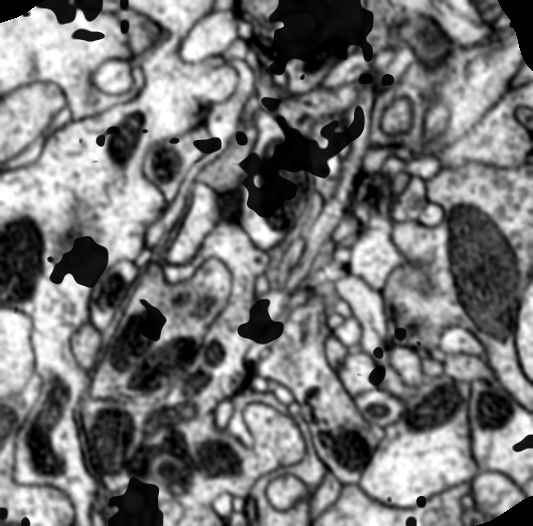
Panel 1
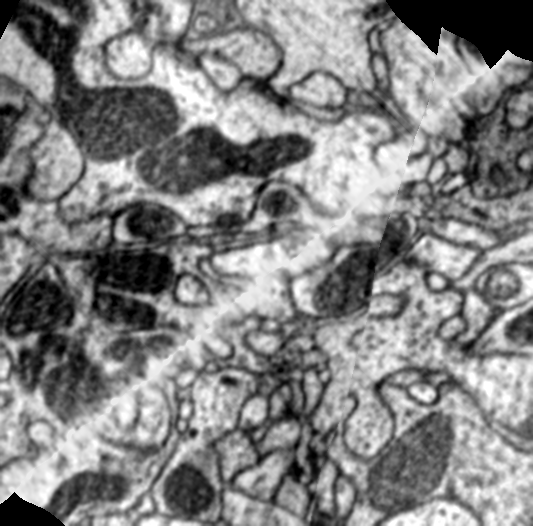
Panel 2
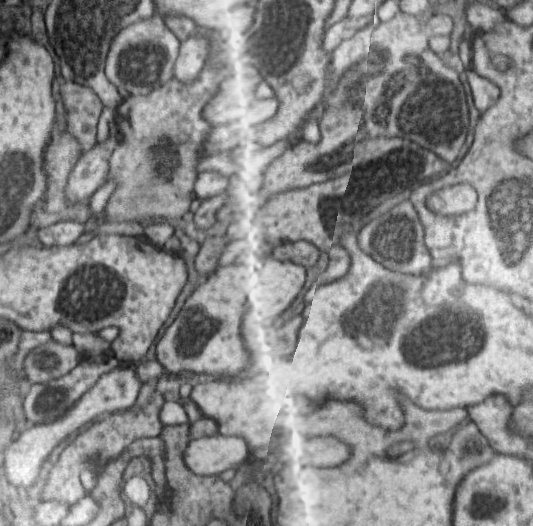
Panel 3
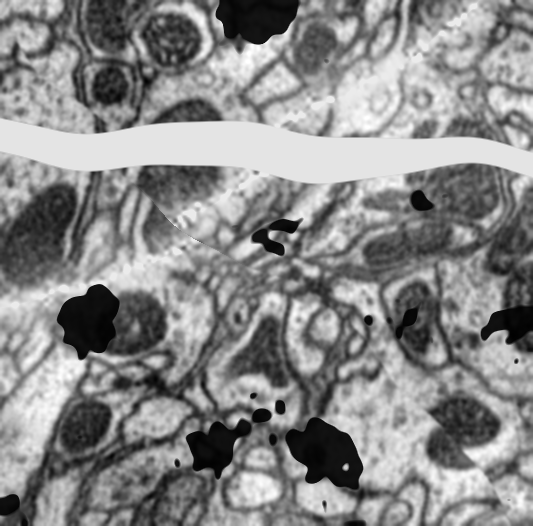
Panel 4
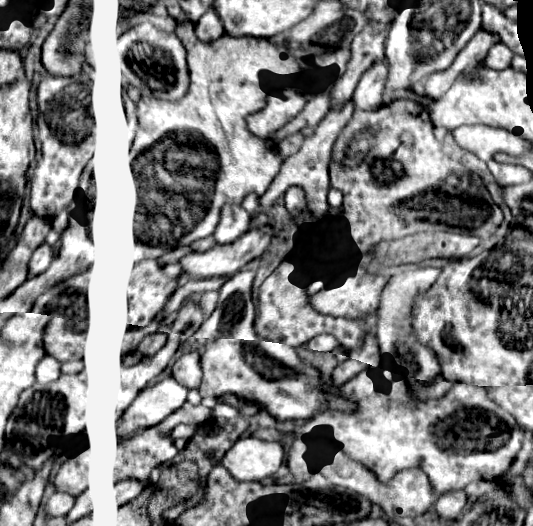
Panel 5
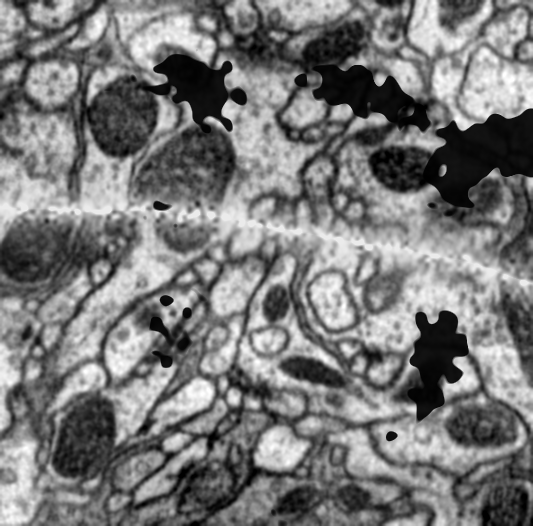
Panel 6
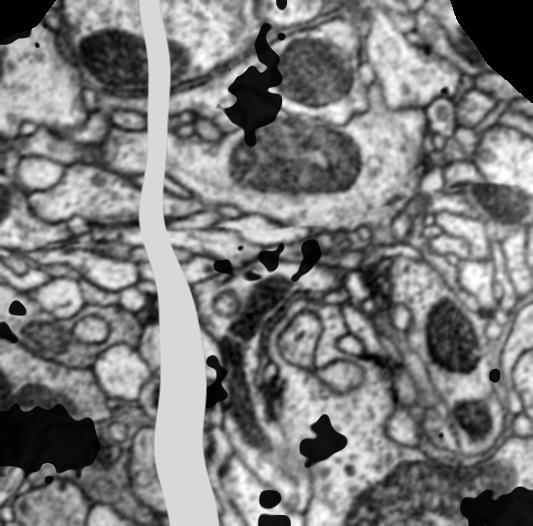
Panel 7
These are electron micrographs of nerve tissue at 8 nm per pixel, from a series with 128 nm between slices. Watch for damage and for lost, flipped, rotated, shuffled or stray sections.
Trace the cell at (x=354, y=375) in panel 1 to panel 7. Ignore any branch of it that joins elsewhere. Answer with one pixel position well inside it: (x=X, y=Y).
(x=475, y=234)

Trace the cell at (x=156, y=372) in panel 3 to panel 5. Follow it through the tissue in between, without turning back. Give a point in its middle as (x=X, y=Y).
(x=188, y=371)

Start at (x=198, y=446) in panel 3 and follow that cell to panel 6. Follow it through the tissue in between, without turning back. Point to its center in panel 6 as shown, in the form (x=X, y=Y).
(x=280, y=450)

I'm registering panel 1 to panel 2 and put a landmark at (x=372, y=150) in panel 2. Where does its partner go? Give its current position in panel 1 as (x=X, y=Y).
(x=173, y=70)

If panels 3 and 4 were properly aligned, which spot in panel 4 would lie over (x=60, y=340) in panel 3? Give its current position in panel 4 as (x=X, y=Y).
(x=97, y=363)

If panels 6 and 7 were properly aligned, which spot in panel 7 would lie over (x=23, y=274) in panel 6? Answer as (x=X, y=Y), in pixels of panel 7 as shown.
(x=99, y=61)

